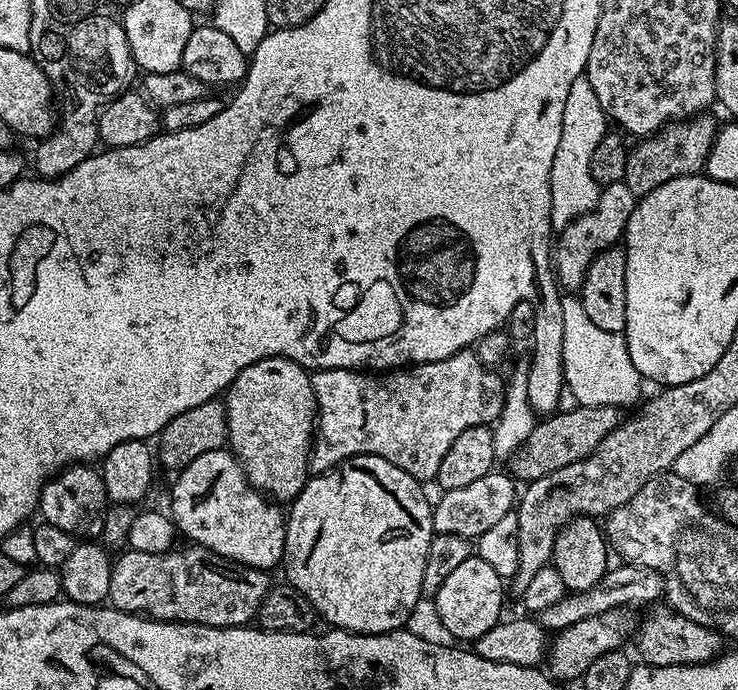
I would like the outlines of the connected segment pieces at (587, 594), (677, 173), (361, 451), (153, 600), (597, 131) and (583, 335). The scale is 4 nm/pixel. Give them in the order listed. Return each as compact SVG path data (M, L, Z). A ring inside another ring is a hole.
M620 562L617 565L617 568L616 565L609 567L608 573L597 584L590 586L590 590L568 592L562 598L558 598L558 602L554 602L554 606L546 606L546 610L542 610L538 614L541 627L549 633L555 634L566 626L574 626L574 622L582 622L582 618L594 618L598 614L606 614L606 610L632 608L637 606L636 604L655 605L659 601L656 599L659 596L661 599L665 595L666 580L659 572L627 562Z
M701 114L695 118L677 120L671 124L667 124L667 126L661 128L659 132L643 137L643 139L637 143L640 145L638 145L637 148L635 145L635 147L629 151L628 161L626 162L626 174L624 175L623 181L637 198L650 194L650 190L658 190L658 186L662 186L674 178L695 176L704 172L704 163L707 162L710 150L714 146L716 131L718 129L718 120L708 115L712 114Z
M471 351L455 352L450 358L442 358L425 364L413 364L377 374L372 370L355 368L322 368L311 373L312 389L316 399L316 422L309 469L319 474L349 460L351 456L377 456L394 462L398 470L406 470L418 481L435 481L438 466L446 458L446 450L454 438L470 426L495 425L502 414L505 377L500 377L495 367L488 367Z
M189 543L188 548L177 547L175 550L162 553L142 553L133 550L125 550L119 557L115 557L112 573L110 574L110 594L107 603L111 607L117 608L120 612L135 612L150 620L165 620L166 622L178 622L179 624L205 624L211 628L243 628L251 625L256 620L256 611L262 606L264 596L270 587L268 581L269 573L262 568L251 568L245 564L235 564L232 560L222 558L218 554L214 554L210 550L200 547L199 544Z
M587 75L574 78L574 82L570 82L570 94L566 94L566 110L562 110L562 138L558 138L558 150L554 153L554 164L550 166L551 224L555 231L562 231L596 206L602 186L594 174L590 174L590 158L598 142L602 142L609 131L609 118L602 110L602 102L598 102L598 94L594 94L594 86L590 86Z
M568 294L564 297L558 319L562 322L562 366L567 391L574 394L581 408L614 406L624 410L627 404L635 405L641 399L642 377L634 362L630 362L628 344L623 335L594 326L594 322L586 318L579 295Z

